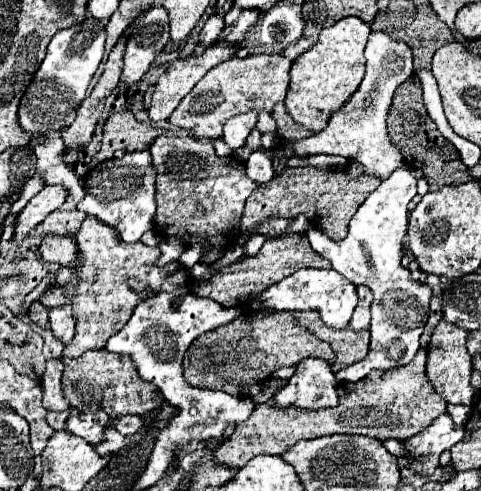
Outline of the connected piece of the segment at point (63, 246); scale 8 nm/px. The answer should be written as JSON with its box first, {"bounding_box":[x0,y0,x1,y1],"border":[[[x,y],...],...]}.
{"bounding_box":[40,236,78,266],"border":[[[46,236],[40,246],[42,260],[56,262],[60,266],[72,266],[78,260],[78,248],[74,246],[74,238],[58,238]]]}

